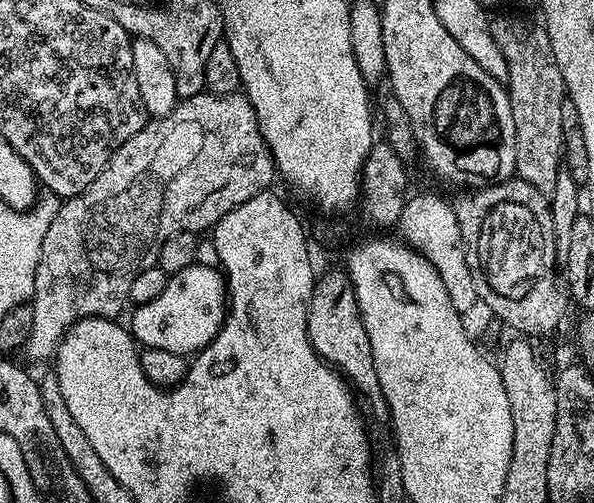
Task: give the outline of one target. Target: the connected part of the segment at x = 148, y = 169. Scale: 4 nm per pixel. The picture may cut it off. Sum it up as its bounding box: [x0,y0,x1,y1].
[24,91,276,361]

